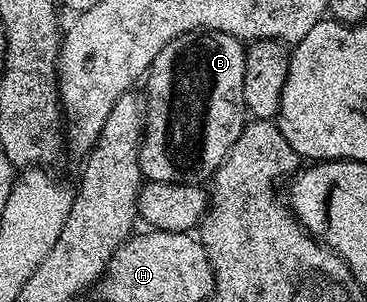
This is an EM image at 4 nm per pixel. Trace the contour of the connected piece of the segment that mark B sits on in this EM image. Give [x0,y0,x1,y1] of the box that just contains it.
[138,31,248,183]

